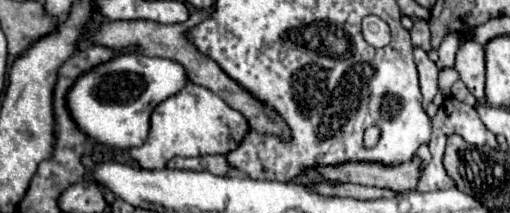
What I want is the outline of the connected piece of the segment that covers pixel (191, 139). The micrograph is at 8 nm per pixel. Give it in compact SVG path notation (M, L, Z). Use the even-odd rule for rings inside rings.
M188 82L178 94L158 104L150 118L150 134L140 148L132 148L132 158L146 170L162 170L174 156L206 156L228 154L240 146L248 134L248 120L220 96L200 84Z

